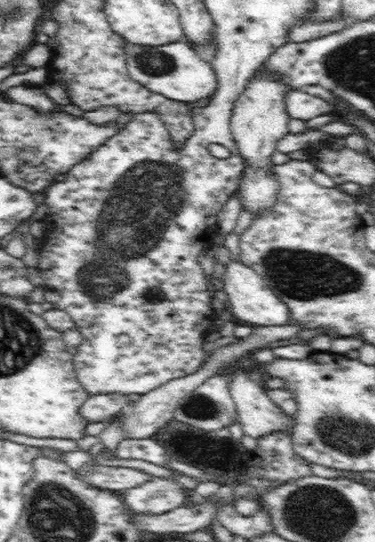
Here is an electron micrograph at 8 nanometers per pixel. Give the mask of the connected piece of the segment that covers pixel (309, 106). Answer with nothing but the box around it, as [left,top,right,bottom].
[285,90,336,120]

